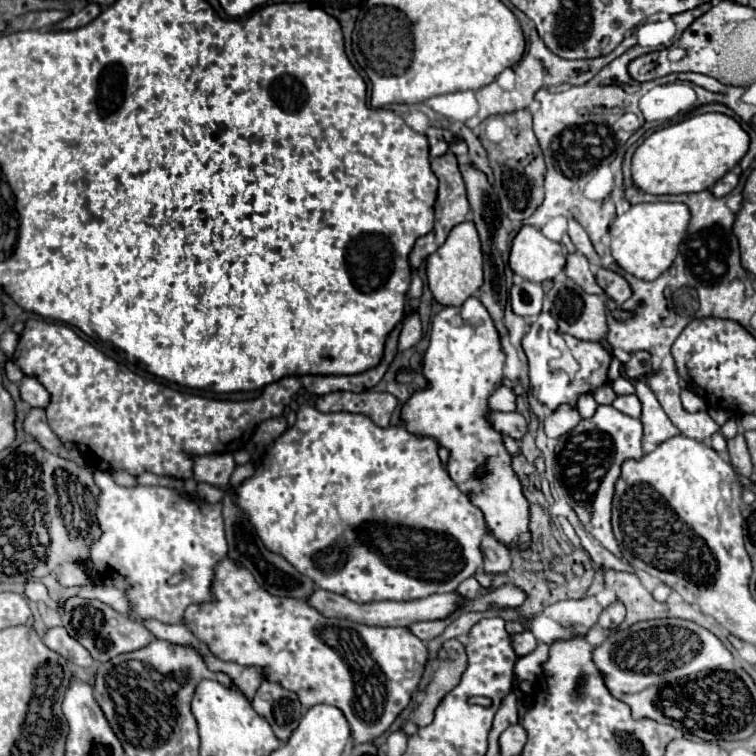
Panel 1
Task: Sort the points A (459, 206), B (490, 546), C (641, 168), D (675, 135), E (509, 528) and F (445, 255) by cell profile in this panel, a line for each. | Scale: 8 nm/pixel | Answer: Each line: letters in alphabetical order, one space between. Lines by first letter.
A
B
C D
E
F

